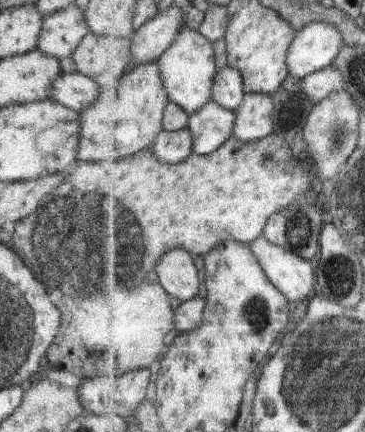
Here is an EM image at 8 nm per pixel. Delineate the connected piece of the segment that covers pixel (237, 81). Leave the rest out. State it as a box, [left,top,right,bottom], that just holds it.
[215,66,248,110]

